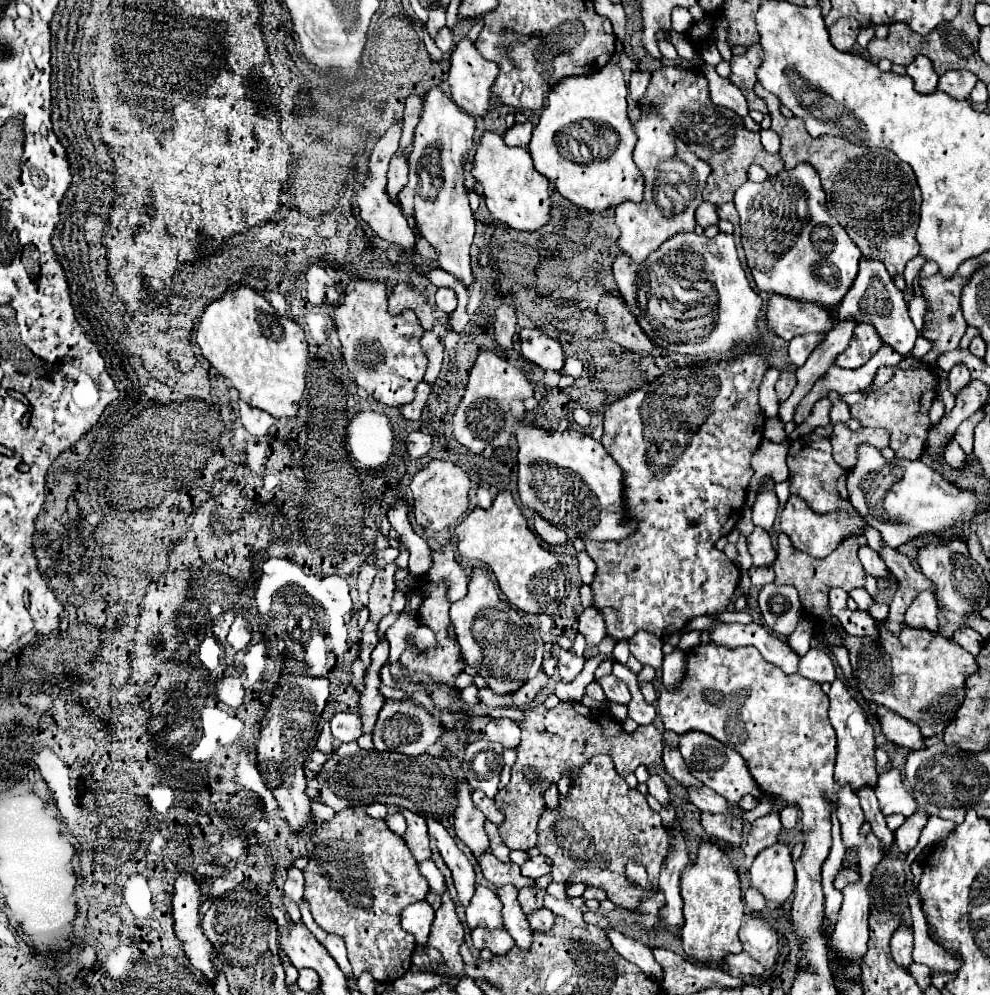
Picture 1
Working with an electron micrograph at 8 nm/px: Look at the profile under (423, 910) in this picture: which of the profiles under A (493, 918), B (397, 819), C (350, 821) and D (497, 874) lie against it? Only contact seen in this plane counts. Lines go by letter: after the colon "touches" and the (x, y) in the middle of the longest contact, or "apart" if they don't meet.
A: apart
B: apart
C: touches (403, 927)
D: apart

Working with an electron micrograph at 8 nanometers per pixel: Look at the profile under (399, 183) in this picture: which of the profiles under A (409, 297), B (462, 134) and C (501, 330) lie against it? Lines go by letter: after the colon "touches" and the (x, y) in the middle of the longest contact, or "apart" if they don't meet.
A: apart
B: touches (408, 172)
C: apart

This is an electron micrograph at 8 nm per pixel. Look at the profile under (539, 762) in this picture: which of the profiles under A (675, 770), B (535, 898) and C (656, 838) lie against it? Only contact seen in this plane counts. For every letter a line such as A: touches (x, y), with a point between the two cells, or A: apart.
A: touches (662, 752)
B: apart
C: touches (598, 754)

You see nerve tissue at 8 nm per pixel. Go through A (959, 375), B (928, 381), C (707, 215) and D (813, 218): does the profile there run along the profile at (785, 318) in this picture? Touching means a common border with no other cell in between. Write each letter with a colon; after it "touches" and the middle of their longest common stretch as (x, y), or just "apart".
A: apart
B: apart
C: apart
D: touches (804, 301)

